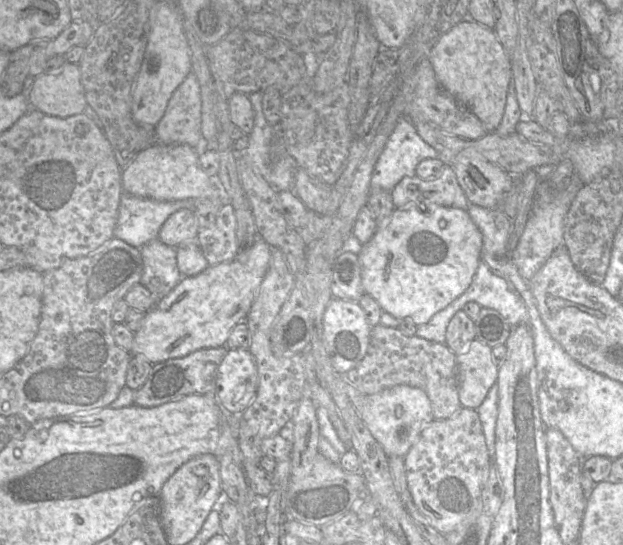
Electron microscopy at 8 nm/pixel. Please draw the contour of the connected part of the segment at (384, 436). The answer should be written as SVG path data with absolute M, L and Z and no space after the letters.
M343 378L343 390L360 413L373 437L388 456L404 457L418 439L422 429L434 420L427 394L420 388L397 385L379 393L365 395Z

